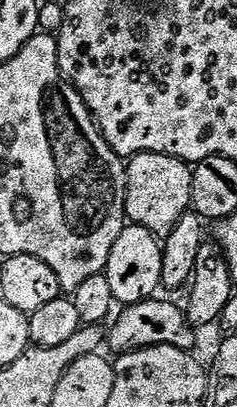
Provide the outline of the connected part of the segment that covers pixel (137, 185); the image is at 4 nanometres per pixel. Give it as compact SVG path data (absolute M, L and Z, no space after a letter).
M141 153L132 155L126 160L127 188L125 189L125 209L127 218L134 226L149 229L149 233L166 237L173 233L174 227L181 221L191 207L191 172L188 164L182 163L177 157L169 157L161 153Z

